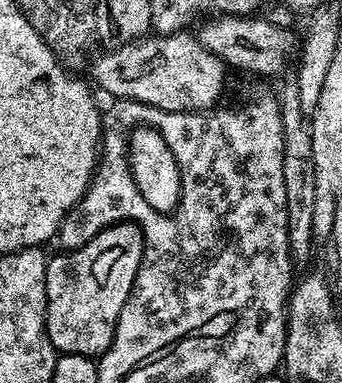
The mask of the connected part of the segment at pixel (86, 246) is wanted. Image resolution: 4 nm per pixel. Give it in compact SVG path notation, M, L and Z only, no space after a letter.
M120 222L102 230L92 240L79 244L75 250L66 250L46 263L46 335L59 355L84 354L101 356L110 349L120 308L130 295L136 272L142 259L142 230L132 222Z

